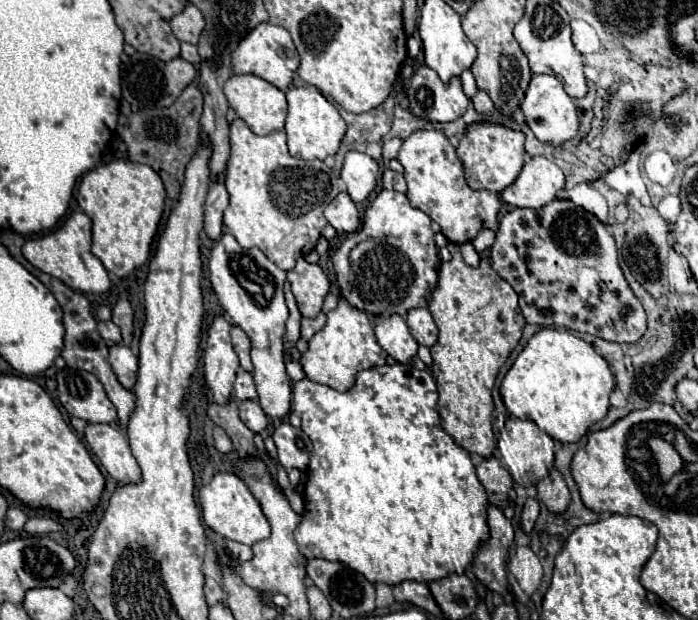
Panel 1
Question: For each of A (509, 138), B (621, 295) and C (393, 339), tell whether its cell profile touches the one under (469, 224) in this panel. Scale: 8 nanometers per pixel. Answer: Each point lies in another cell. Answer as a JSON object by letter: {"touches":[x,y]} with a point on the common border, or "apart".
{"A":{"touches":[466,179]},"B":{"touches":[497,222]},"C":"apart"}

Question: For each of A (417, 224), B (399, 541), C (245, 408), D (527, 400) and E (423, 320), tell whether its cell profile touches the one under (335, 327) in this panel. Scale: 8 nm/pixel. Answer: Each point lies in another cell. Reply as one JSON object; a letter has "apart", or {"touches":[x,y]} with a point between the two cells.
{"A":{"touches":[356,308]},"B":{"touches":[350,387]},"C":"apart","D":"apart","E":"apart"}

